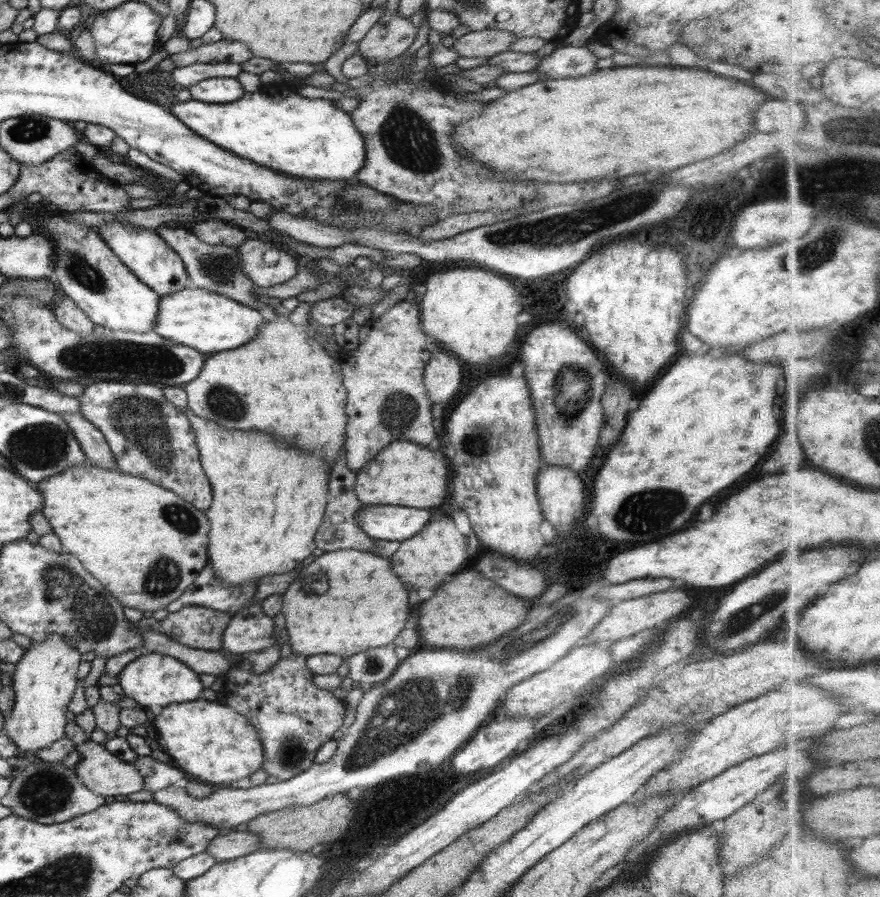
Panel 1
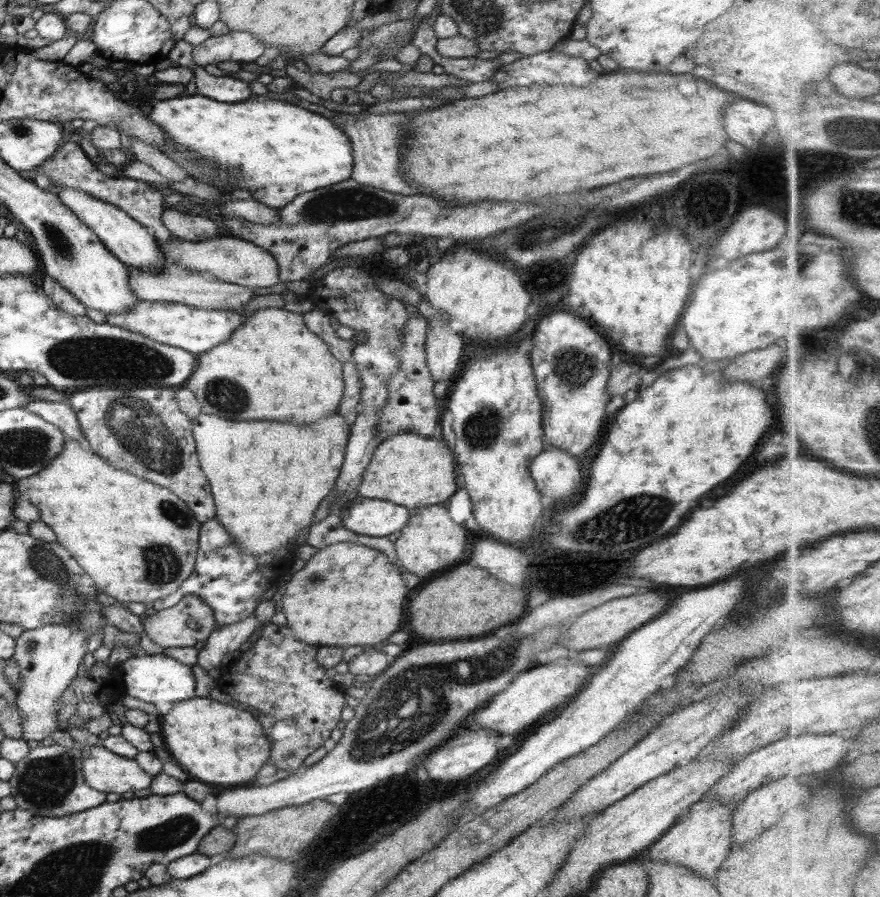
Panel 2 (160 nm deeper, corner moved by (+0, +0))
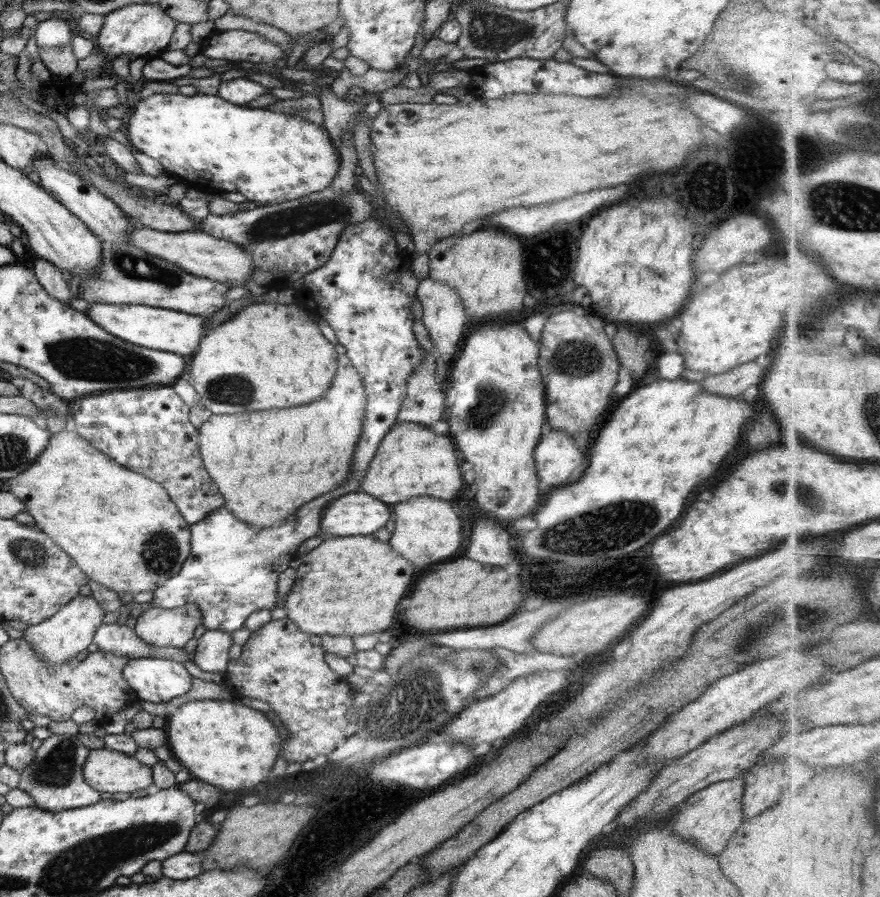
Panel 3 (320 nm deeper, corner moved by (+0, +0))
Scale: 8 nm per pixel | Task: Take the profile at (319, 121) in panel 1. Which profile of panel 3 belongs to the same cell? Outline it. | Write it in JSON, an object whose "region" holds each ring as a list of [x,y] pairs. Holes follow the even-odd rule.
{"region":[[[168,92],[141,99],[124,120],[121,137],[133,149],[160,162],[166,173],[177,176],[187,188],[195,188],[206,195],[240,192],[259,206],[283,204],[328,188],[339,171],[341,161],[328,131],[320,124],[312,124],[297,113],[278,113],[264,108],[250,110],[250,107],[222,100],[220,96],[200,93],[184,96]]]}

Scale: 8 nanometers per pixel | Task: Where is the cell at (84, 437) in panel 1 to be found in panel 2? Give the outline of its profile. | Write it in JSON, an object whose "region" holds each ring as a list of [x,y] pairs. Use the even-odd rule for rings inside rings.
{"region":[[[34,399],[23,404],[24,410],[29,410],[32,414],[37,414],[40,418],[55,424],[67,439],[77,440],[85,445],[85,438],[80,428],[76,413],[68,402],[46,402]]]}

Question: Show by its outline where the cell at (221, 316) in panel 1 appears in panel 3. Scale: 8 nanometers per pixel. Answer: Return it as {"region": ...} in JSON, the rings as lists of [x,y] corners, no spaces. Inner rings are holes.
{"region":[[[100,302],[90,303],[86,316],[106,332],[129,344],[162,352],[173,352],[178,356],[188,356],[196,352],[200,346],[200,339],[204,336],[204,323],[207,321],[206,316],[194,316],[179,310],[154,308],[141,304],[102,304]]]}

